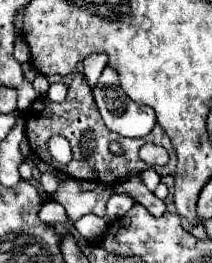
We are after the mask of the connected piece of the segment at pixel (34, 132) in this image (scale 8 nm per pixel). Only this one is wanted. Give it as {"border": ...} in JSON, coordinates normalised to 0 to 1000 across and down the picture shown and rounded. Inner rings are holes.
{"border":[[[358,289],[330,327],[321,327],[321,373],[311,388],[292,395],[245,395],[245,388],[198,388],[198,403],[151,403],[132,418],[132,464],[123,464],[123,510],[132,510],[132,540],[142,540],[142,563],[160,578],[160,593],[179,593],[198,616],[255,631],[264,646],[302,654],[302,662],[330,662],[349,669],[358,684],[453,684],[491,707],[528,707],[547,692],[566,692],[566,677],[585,677],[585,662],[604,654],[670,654],[689,639],[708,639],[698,624],[679,624],[660,601],[651,601],[651,563],[689,540],[717,540],[717,548],[755,548],[792,570],[802,586],[802,616],[783,631],[726,631],[726,646],[745,662],[821,662],[830,646],[830,578],[802,548],[802,525],[783,517],[783,502],[736,471],[726,502],[689,510],[679,525],[651,525],[651,532],[613,532],[613,525],[575,525],[519,494],[500,494],[500,471],[481,464],[481,441],[462,433],[462,411],[443,395],[443,373],[434,373],[434,335],[415,327],[415,312],[377,289]],[[245,517],[302,517],[330,555],[340,555],[340,578],[349,578],[349,601],[330,624],[292,631],[274,616],[255,616],[226,586],[226,532]],[[528,540],[566,540],[575,563],[585,563],[585,586],[547,593],[509,570],[509,555]]]}

